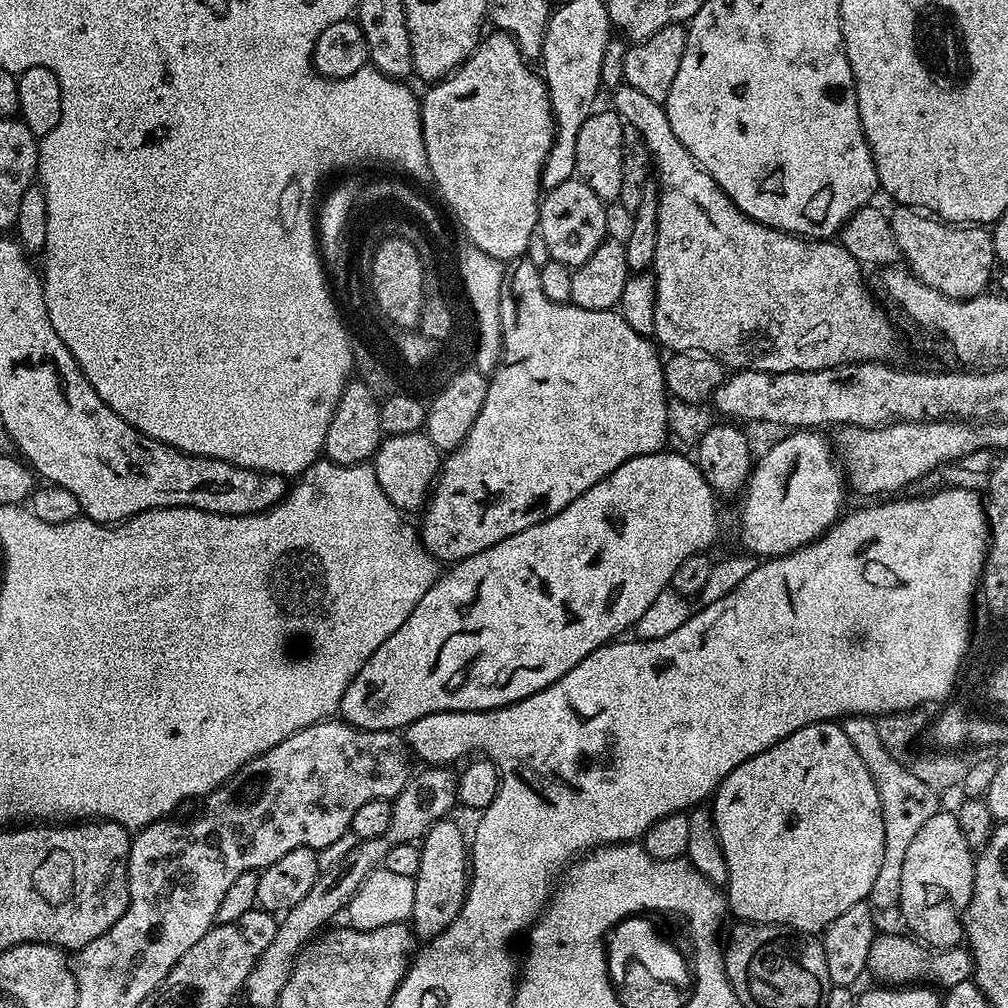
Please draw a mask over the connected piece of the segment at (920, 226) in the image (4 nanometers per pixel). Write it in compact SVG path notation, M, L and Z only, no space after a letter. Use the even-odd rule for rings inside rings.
M896 206L893 209L890 219L894 238L909 272L952 300L985 295L987 288L984 287L994 280L992 267L998 264L992 234L987 227L957 226L914 208Z

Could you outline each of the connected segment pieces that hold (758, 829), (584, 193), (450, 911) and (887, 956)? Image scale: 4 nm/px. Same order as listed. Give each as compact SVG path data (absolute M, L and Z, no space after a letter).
M839 723L806 726L742 762L716 787L710 811L726 858L726 899L737 921L785 924L820 934L850 906L869 899L883 860L882 802L870 771Z
M573 178L562 182L558 186L547 189L543 193L540 201L540 222L538 225L538 240L544 243L544 248L548 251L547 255L551 259L562 262L570 269L581 268L582 265L590 258L590 254L594 254L594 250L598 250L598 246L602 246L604 240L609 239L608 232L608 212L605 201L598 198L598 194L594 194L594 190L590 190L590 186L586 186L580 179Z
M452 818L439 820L422 837L420 853L422 866L418 866L418 874L414 878L416 885L410 927L419 939L421 936L421 941L427 942L450 927L464 905L470 879L470 848L466 843L466 832L464 836L463 830Z
M882 932L872 940L868 963L873 969L876 967L888 973L889 985L910 986L929 982L937 987L948 989L950 986L956 986L962 981L971 979L973 960L972 953L967 947L957 946L932 953L913 937L904 936Z

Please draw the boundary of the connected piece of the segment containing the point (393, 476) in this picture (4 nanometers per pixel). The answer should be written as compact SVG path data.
M421 430L414 434L398 434L384 436L380 449L374 457L374 467L378 483L394 506L404 514L409 514L417 508L423 509L428 503L428 497L440 475L442 453L430 442L427 431Z

